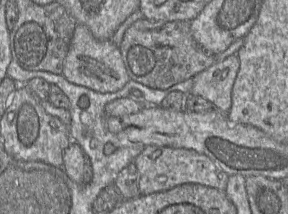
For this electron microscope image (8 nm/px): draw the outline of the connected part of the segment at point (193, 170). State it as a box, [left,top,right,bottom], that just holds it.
[134,145,229,195]

